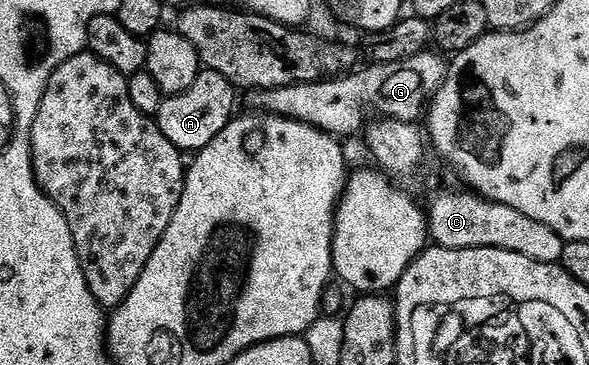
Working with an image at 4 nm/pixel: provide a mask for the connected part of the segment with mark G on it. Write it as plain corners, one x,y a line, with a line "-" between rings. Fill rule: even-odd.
426,52
398,62
369,64
366,70
360,70
320,82
295,84
274,90
254,90
248,95
249,102
254,111
290,118
314,126
324,134
346,140
352,134
360,135
366,129
369,110
373,116
382,119
393,118
396,122
416,123
417,117
426,113
429,103
445,82
447,62
440,53

